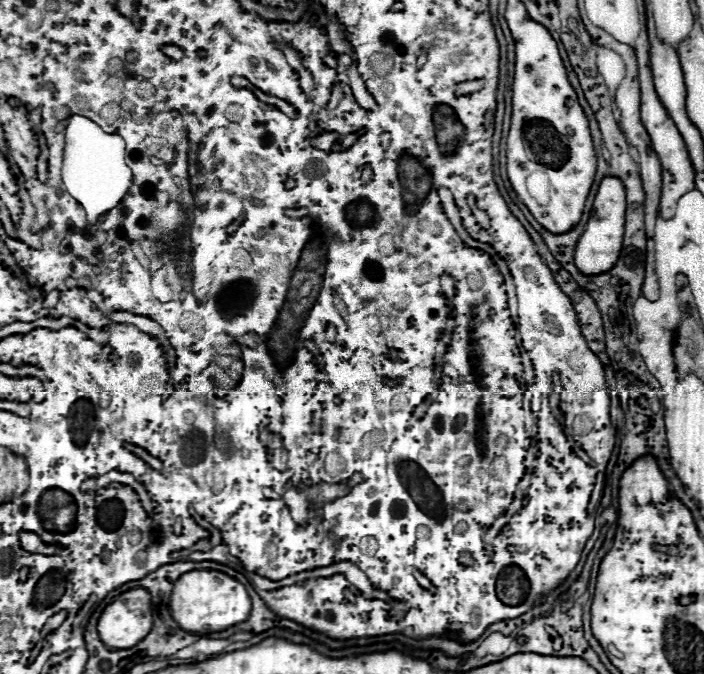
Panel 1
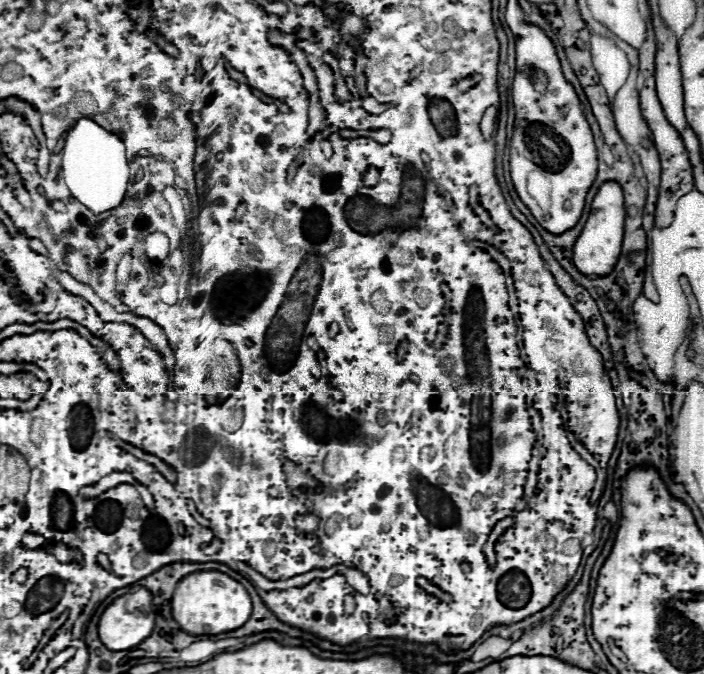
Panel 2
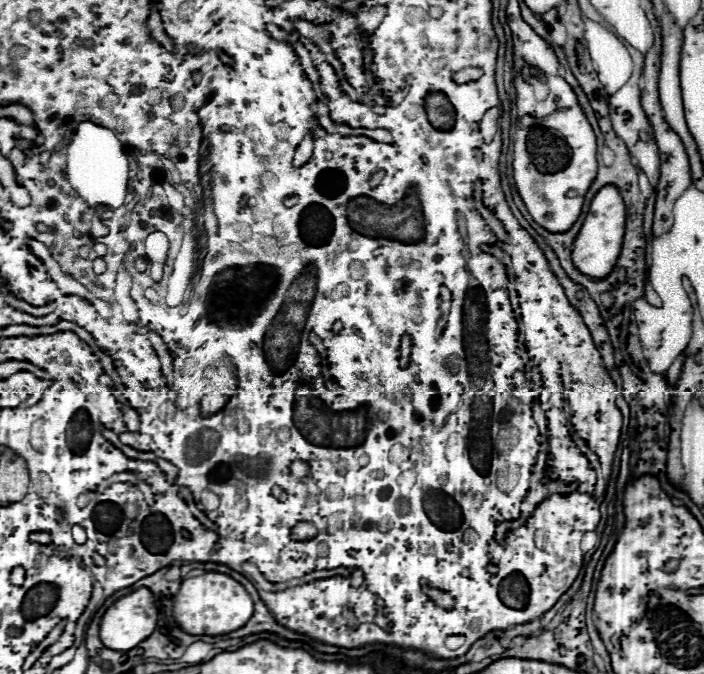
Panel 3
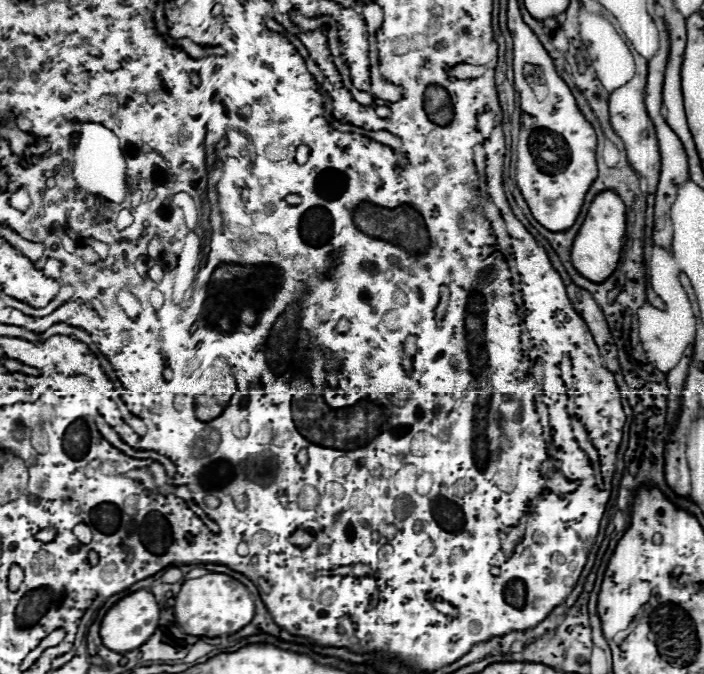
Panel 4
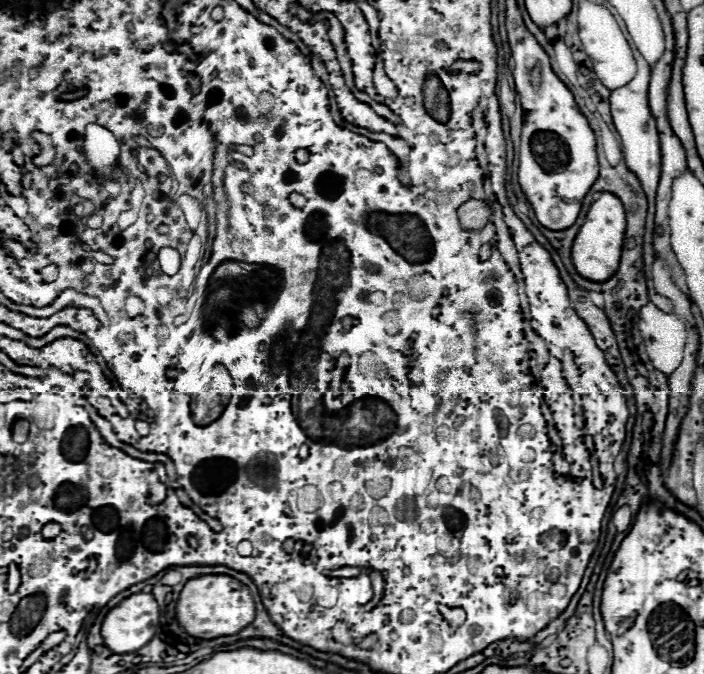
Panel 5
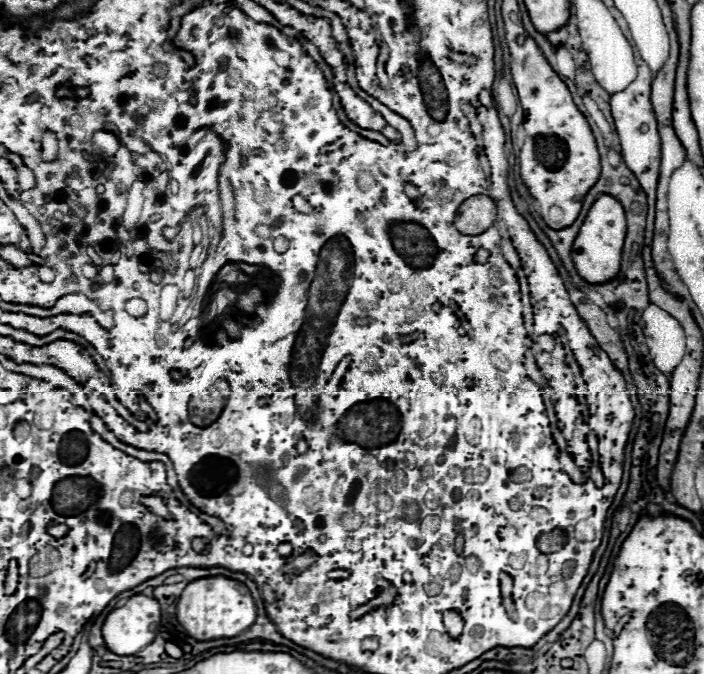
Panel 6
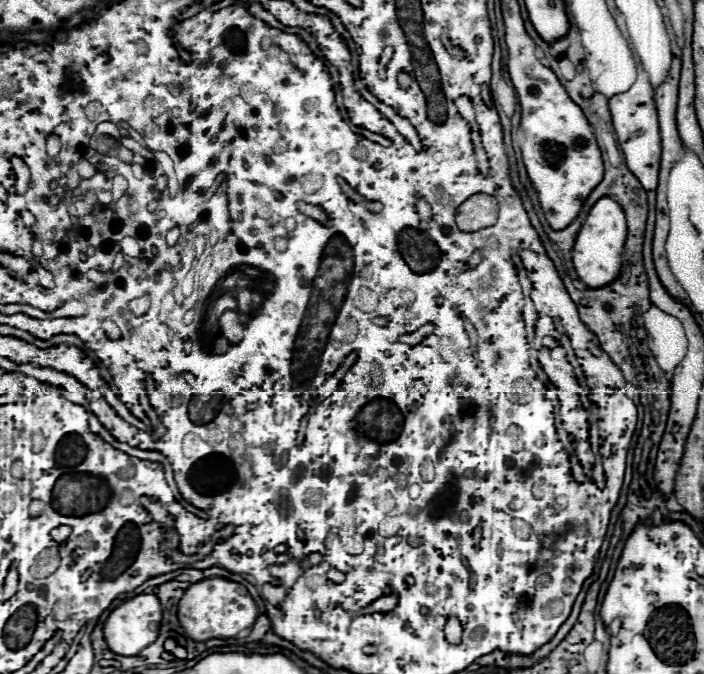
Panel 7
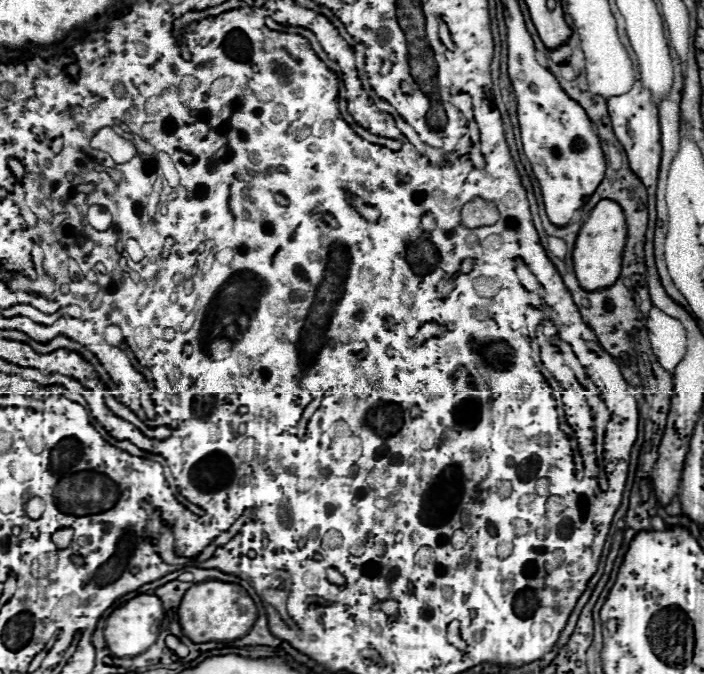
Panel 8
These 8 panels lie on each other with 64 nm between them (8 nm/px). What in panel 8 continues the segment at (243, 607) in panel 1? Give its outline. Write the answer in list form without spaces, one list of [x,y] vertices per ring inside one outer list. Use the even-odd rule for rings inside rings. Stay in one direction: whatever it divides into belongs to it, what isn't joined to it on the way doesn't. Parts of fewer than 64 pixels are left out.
[[[210,580],[194,584],[182,598],[178,606],[178,618],[184,636],[194,644],[204,642],[232,642],[244,636],[256,622],[256,604],[240,584],[230,584],[222,580]]]

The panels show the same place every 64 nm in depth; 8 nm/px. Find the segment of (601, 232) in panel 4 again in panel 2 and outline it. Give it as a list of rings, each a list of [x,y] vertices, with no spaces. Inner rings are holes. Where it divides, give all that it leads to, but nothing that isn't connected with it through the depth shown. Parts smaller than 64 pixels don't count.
[[[604,182],[598,190],[598,194],[592,200],[590,216],[584,224],[584,230],[580,232],[576,244],[574,244],[574,266],[582,274],[596,274],[604,276],[604,272],[610,272],[620,256],[622,238],[624,238],[624,218],[626,218],[626,206],[622,188],[616,182]]]

